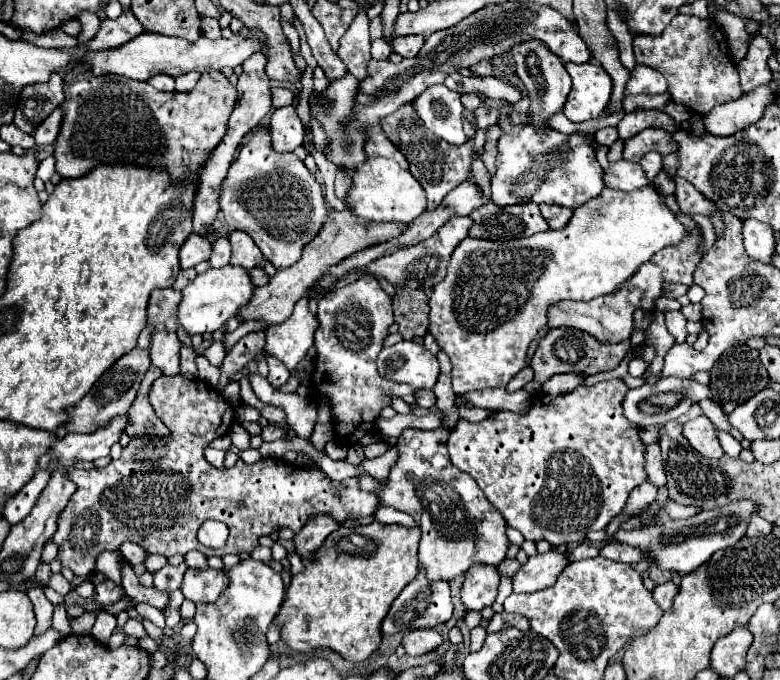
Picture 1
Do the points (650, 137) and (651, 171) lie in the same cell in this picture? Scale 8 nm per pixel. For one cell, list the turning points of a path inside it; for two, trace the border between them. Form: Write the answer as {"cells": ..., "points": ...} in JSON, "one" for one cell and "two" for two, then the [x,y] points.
{"cells":"two","points":[[639,163],[639,160],[641,160],[641,158],[645,156],[645,154],[651,152],[658,152],[663,157]]}

